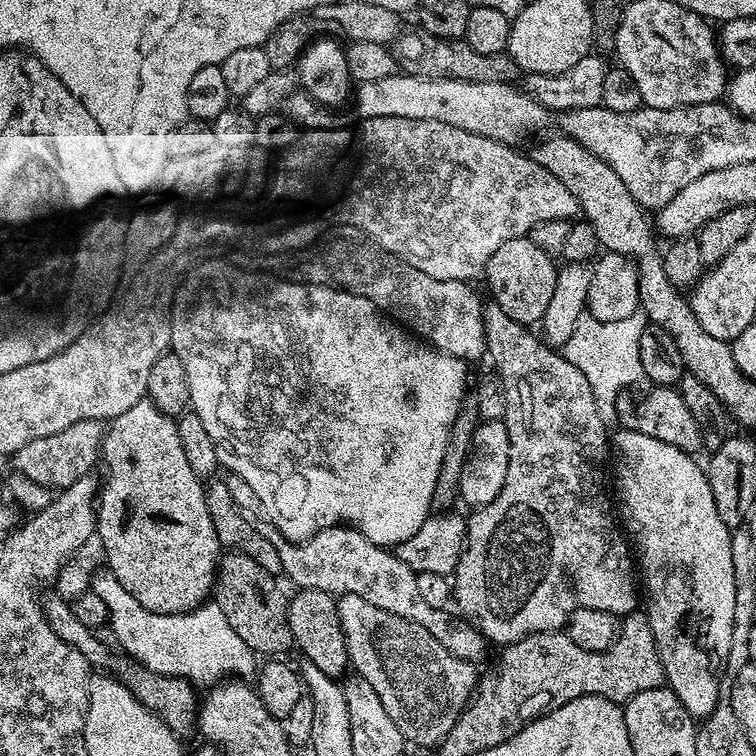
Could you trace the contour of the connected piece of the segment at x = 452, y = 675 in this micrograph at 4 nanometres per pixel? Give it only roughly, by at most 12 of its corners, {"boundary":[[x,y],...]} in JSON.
{"boundary":[[341,595],[349,665],[405,741],[439,745],[477,665]]}

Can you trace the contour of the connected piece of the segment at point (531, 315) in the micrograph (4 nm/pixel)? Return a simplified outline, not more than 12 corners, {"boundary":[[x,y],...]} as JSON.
{"boundary":[[528,236],[502,242],[484,268],[491,299],[536,326],[558,264]]}

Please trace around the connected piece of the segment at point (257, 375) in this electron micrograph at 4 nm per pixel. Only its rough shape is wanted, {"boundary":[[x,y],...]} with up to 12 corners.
{"boundary":[[204,264],[170,348],[287,540],[404,544],[469,365]]}

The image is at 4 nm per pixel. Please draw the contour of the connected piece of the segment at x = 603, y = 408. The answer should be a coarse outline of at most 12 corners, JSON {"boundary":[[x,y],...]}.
{"boundary":[[583,315],[562,354],[590,382],[598,414],[645,379],[642,320]]}

